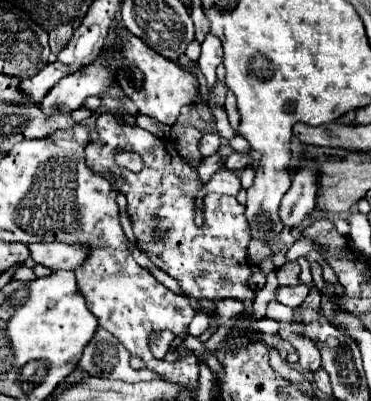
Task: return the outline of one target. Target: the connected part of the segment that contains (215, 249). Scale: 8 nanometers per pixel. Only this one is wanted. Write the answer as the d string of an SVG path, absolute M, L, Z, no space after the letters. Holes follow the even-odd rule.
M102 112L96 120L96 134L86 148L86 164L94 172L112 172L116 176L114 188L128 198L128 212L134 224L138 248L154 262L156 268L164 270L180 284L184 296L194 302L220 302L224 298L238 298L244 304L244 312L238 316L236 326L228 330L226 346L238 338L260 342L260 332L244 330L256 322L256 318L252 318L256 292L248 284L252 270L248 266L250 232L244 218L244 206L234 196L212 194L212 202L204 202L204 224L196 226L194 200L204 186L198 178L198 170L194 170L194 166L178 154L170 138L154 136L136 124L130 126L118 122L118 118L114 118L110 112ZM118 148L138 152L142 156L144 168L138 174L120 168L112 158L112 152Z

